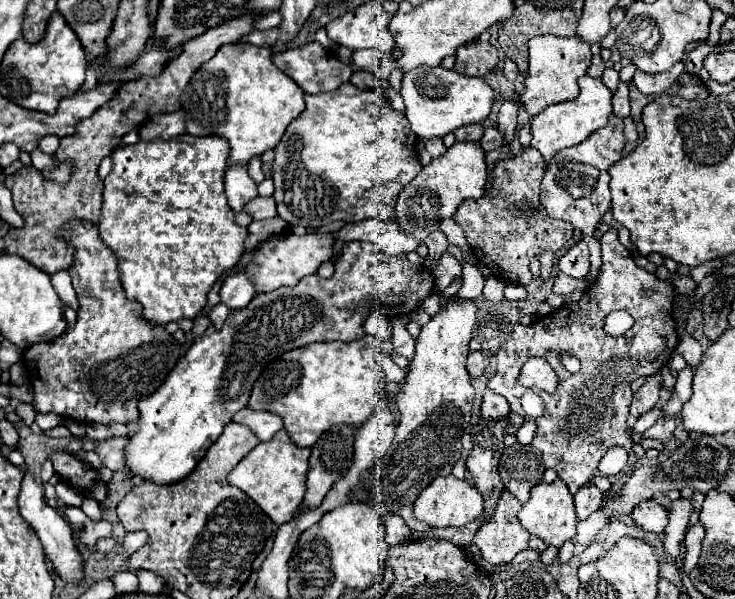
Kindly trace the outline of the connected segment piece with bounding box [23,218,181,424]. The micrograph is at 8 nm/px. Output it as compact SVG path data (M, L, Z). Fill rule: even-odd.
M69 220L63 230L67 230L65 238L75 248L73 264L69 266L69 274L73 280L73 288L77 292L81 310L77 314L75 328L55 338L47 344L35 344L25 350L25 370L27 378L35 392L35 412L37 414L59 414L67 420L77 420L81 424L107 424L107 422L135 422L139 418L137 402L141 398L147 398L153 394L167 374L173 370L175 362L179 360L181 346L177 340L165 332L159 324L149 324L149 320L143 318L143 306L139 302L133 302L125 296L123 284L119 280L117 272L117 260L109 248L99 238L97 226L89 220Z

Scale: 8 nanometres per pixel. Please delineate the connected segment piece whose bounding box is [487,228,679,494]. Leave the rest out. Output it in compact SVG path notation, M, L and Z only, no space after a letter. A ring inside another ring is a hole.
M615 228L603 234L599 242L603 250L603 268L597 282L585 290L577 304L567 304L547 316L541 316L531 326L515 324L511 340L497 352L497 372L487 382L489 390L501 394L509 402L511 412L537 424L533 446L541 450L545 466L559 474L571 494L589 484L595 476L603 476L597 466L605 452L613 446L625 448L629 458L623 472L609 476L609 480L619 482L623 474L635 468L637 458L631 450L633 440L627 434L627 416L633 398L629 386L635 378L653 376L659 372L671 360L679 344L677 322L673 316L673 284L663 282L655 274L639 268L633 262L631 252L617 240ZM611 310L625 310L633 316L635 324L625 336L611 338L605 334L603 324ZM559 348L581 360L581 370L577 374L565 370L559 360ZM531 356L545 358L559 376L555 394L541 392L545 412L539 418L529 418L523 412L521 396L527 388L523 388L517 380L523 364Z

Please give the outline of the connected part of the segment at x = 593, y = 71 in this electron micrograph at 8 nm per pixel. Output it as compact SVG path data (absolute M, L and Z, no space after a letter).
M591 46L591 50L593 50L593 58L591 58L591 66L589 66L587 74L591 74L593 78L601 78L603 70L605 70L605 62L599 56L599 46Z

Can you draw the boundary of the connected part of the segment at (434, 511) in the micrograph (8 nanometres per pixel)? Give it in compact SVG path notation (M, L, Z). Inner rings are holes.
M455 476L435 478L415 500L415 516L429 526L463 526L473 522L483 512L483 496L471 488L467 480L457 480Z

